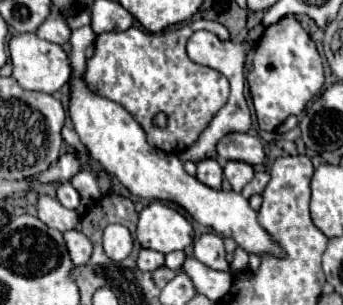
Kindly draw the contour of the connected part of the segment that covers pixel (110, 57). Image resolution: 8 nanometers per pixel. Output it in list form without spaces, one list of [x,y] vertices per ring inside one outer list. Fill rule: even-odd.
[[[193,20],[177,30],[161,34],[141,28],[105,32],[95,40],[95,56],[87,60],[87,84],[97,94],[119,102],[137,120],[137,124],[145,126],[147,142],[167,154],[179,154],[189,148],[229,98],[229,82],[223,74],[187,60],[185,42],[199,28],[205,28],[217,36],[229,36],[225,26],[207,20]],[[159,112],[167,116],[165,128],[157,128],[153,124],[153,118]]]

